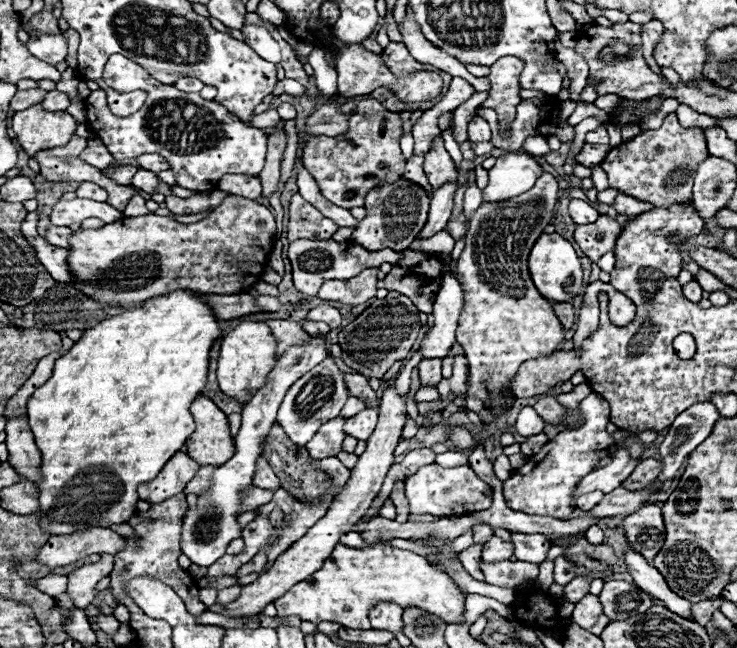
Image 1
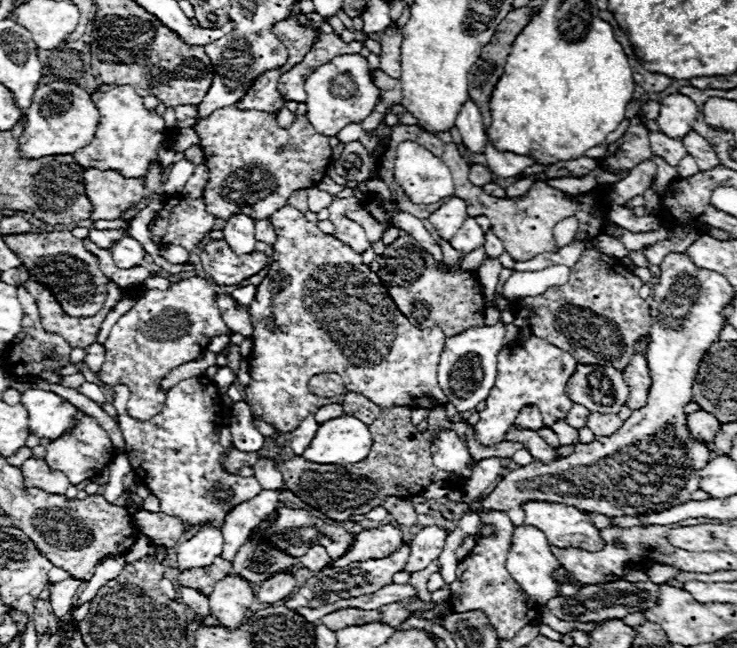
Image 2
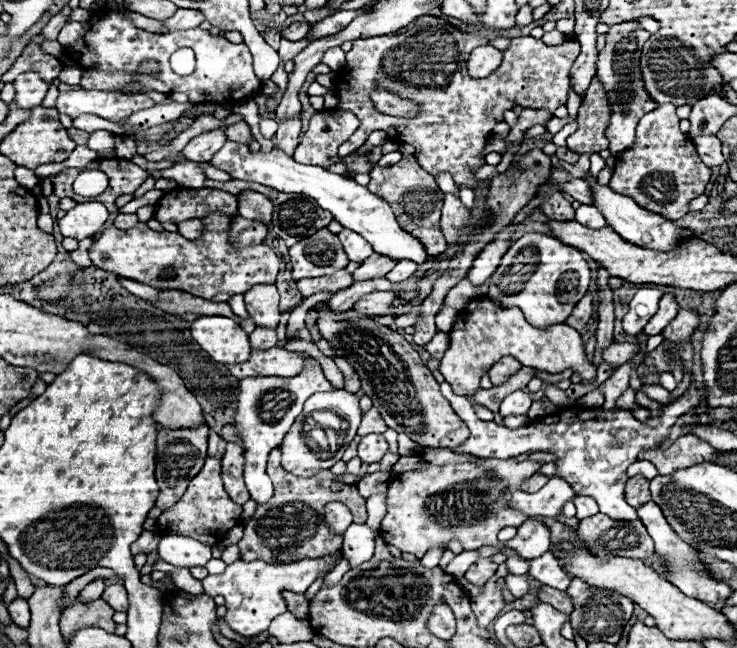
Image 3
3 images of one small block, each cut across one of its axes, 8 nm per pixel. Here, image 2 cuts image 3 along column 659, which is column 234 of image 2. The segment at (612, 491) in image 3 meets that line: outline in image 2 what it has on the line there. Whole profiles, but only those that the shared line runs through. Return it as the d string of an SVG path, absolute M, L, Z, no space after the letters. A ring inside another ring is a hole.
M234 402L230 410L230 424L228 428L232 430L232 444L236 450L242 452L258 452L264 448L266 438L258 432L254 426L254 416L250 412L248 402Z

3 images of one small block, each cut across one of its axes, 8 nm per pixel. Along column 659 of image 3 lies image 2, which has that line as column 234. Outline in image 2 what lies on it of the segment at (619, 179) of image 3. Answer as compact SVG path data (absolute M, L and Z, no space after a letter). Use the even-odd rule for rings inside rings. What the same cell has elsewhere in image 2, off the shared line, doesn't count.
M236 106L218 108L210 116L194 124L194 130L200 138L205 153L208 182L202 194L206 210L222 220L228 220L232 214L246 214L254 220L270 218L272 212L286 206L286 200L294 190L316 186L324 176L332 158L330 138L318 134L306 116L296 116L296 122L290 128L278 128L276 116L258 110L240 110Z

